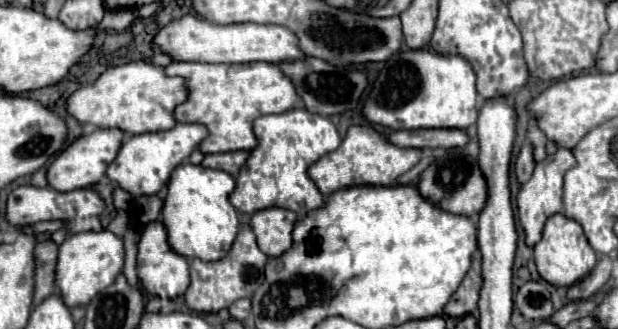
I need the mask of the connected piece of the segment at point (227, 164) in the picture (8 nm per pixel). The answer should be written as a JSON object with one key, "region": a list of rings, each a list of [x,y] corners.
{"region":[[[234,151],[234,153],[216,153],[216,155],[206,155],[202,161],[202,167],[210,167],[210,169],[220,169],[226,171],[230,175],[238,175],[238,169],[242,167],[242,163],[246,161],[248,151]]]}

